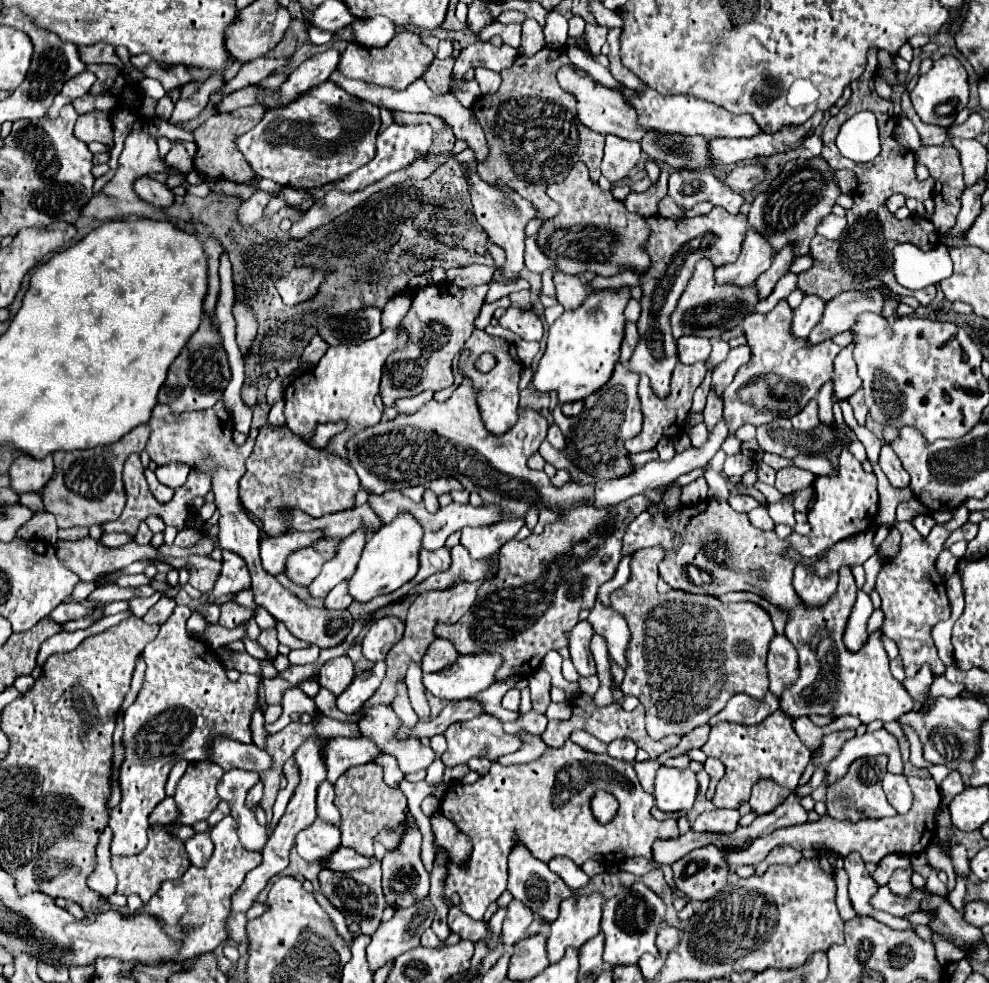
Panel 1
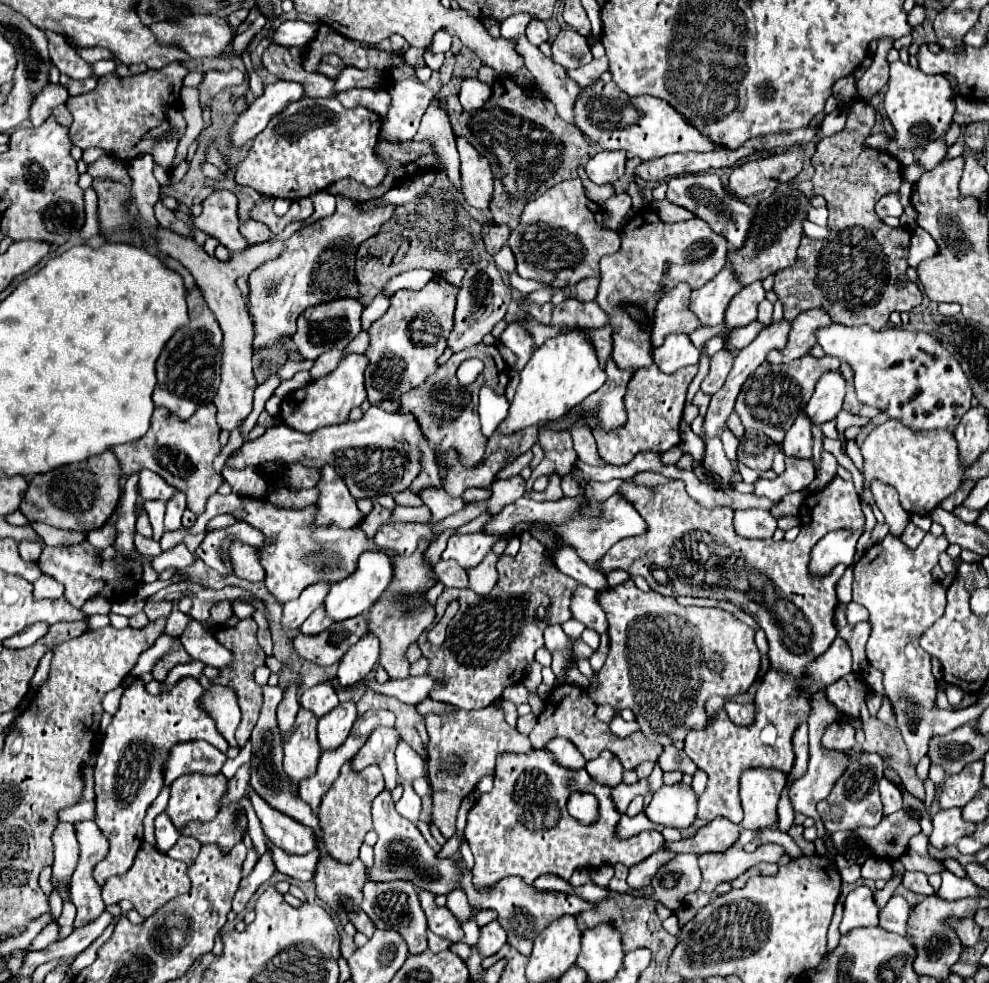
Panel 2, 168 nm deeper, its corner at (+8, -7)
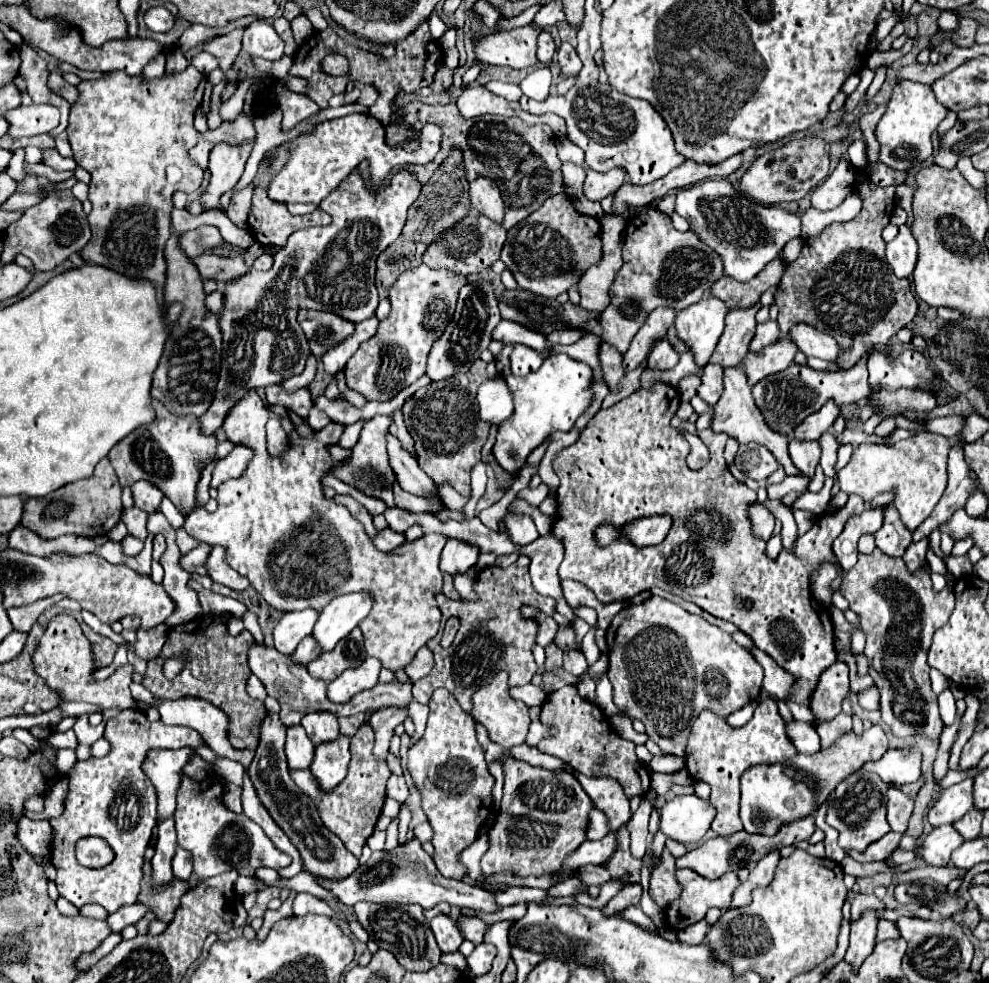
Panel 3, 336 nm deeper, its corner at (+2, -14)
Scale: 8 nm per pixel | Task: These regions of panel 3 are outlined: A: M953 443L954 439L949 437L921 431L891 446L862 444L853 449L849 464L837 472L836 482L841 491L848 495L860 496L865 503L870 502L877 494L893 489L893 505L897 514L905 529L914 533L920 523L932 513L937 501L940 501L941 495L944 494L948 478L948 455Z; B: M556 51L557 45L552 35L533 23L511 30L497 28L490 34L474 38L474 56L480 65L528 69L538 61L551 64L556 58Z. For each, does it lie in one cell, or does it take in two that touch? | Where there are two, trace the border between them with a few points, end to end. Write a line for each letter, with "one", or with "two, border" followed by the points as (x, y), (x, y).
A: one
B: two, border (543, 29), (536, 39), (535, 55), (539, 60)

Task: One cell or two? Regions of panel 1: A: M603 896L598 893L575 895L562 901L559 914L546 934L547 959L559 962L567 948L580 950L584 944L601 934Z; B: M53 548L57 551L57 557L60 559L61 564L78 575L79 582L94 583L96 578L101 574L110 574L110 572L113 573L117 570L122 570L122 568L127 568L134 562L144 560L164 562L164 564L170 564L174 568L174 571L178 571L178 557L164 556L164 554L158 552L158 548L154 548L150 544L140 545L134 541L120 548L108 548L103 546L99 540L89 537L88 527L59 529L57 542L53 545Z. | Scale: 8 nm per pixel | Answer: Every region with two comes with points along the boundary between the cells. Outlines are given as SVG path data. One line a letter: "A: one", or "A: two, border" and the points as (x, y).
A: one
B: two, border (88, 537), (73, 541), (57, 541)

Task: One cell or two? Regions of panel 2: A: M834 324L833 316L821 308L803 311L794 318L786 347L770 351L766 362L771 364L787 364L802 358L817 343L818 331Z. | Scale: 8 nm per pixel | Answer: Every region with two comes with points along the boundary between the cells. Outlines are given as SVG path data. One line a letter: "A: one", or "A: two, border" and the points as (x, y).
A: one

